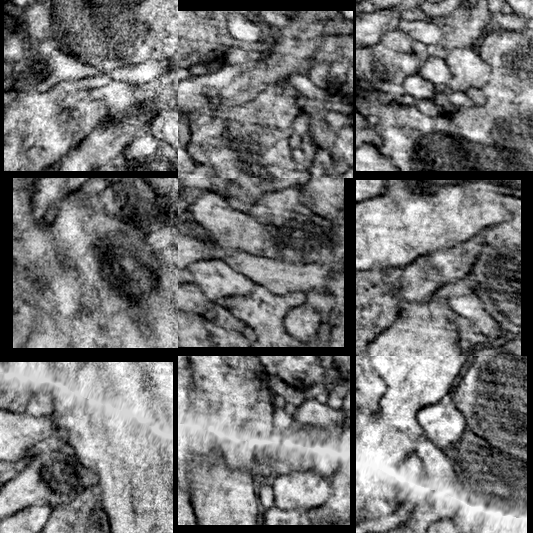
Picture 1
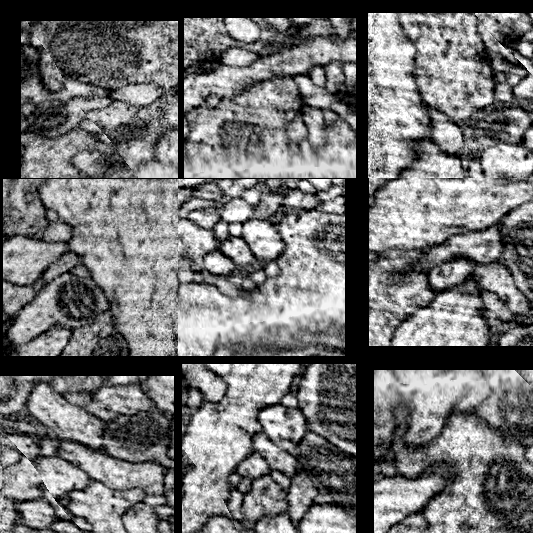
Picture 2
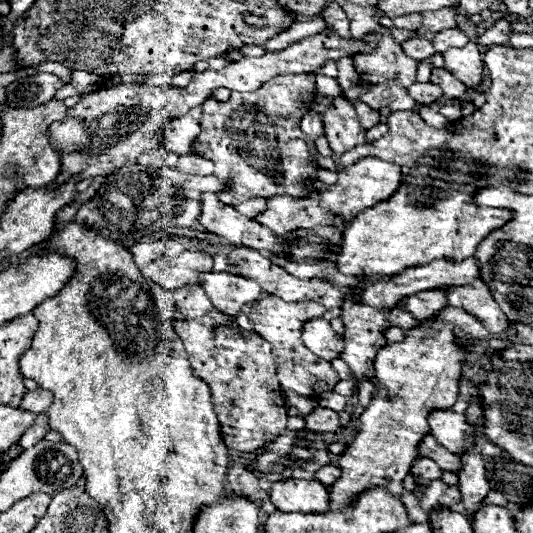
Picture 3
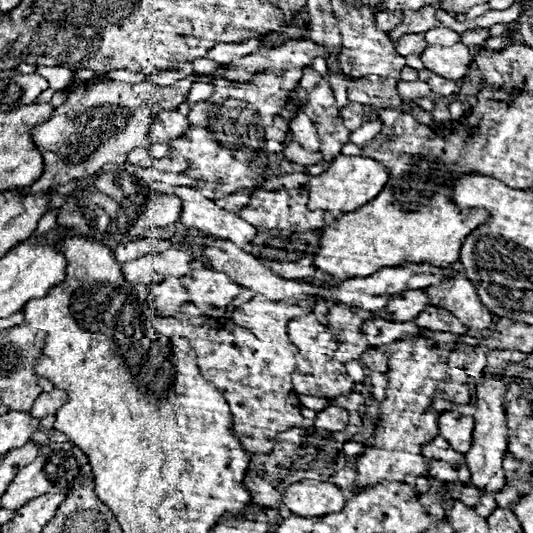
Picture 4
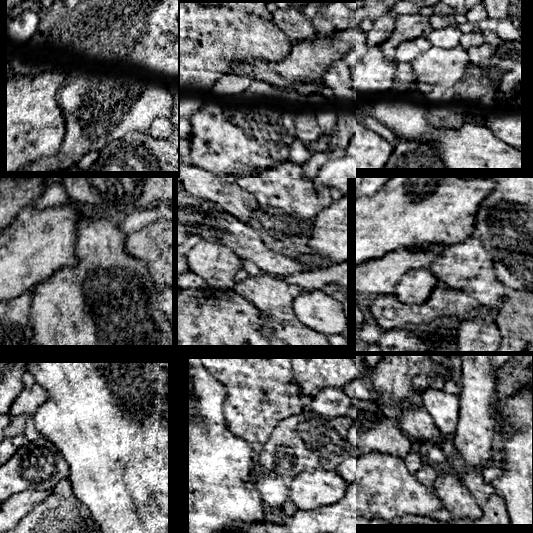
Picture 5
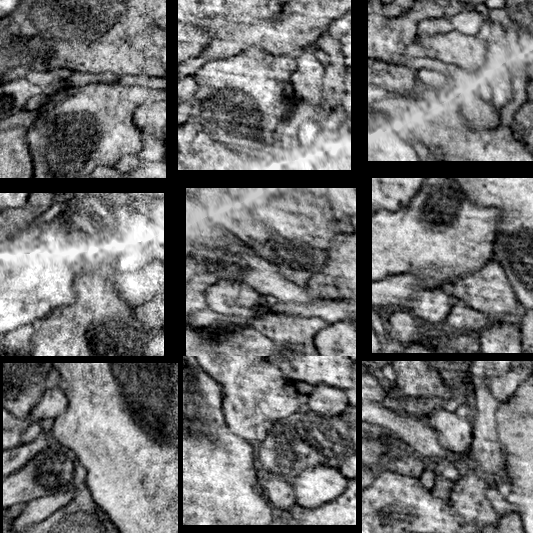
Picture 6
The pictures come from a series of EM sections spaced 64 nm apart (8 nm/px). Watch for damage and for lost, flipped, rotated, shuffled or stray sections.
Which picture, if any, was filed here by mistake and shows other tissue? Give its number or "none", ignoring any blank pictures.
none

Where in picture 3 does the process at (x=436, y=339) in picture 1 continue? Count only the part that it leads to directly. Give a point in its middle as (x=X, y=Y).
(x=422, y=374)

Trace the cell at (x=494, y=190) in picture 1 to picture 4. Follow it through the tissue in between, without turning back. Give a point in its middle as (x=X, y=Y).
(x=519, y=123)

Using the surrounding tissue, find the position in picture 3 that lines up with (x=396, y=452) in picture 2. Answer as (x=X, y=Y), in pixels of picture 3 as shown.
(x=4, y=251)

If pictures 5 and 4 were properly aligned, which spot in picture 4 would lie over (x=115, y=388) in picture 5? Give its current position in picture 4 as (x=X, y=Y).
(x=136, y=394)

